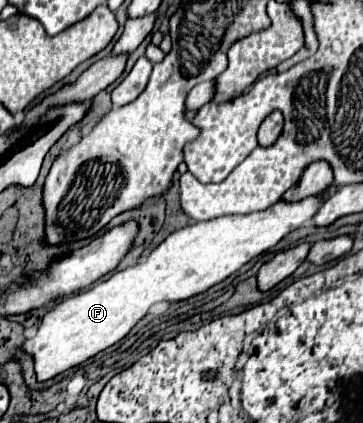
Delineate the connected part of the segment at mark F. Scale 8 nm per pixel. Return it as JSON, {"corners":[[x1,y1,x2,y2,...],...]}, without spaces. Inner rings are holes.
{"corners":[[334,184,314,196,298,202,278,200,262,212,242,216,222,216,206,222,196,222,172,232,150,256,136,266,120,270,106,280,96,282,90,290,72,294,56,304,42,320,36,336,28,338,22,348,34,356,34,368,40,382,82,364,94,354,122,340,132,326,146,316,148,308,160,300,186,300,210,286,222,282,246,262,276,246,286,234,298,230,304,222,314,218,324,200,334,192]]}

